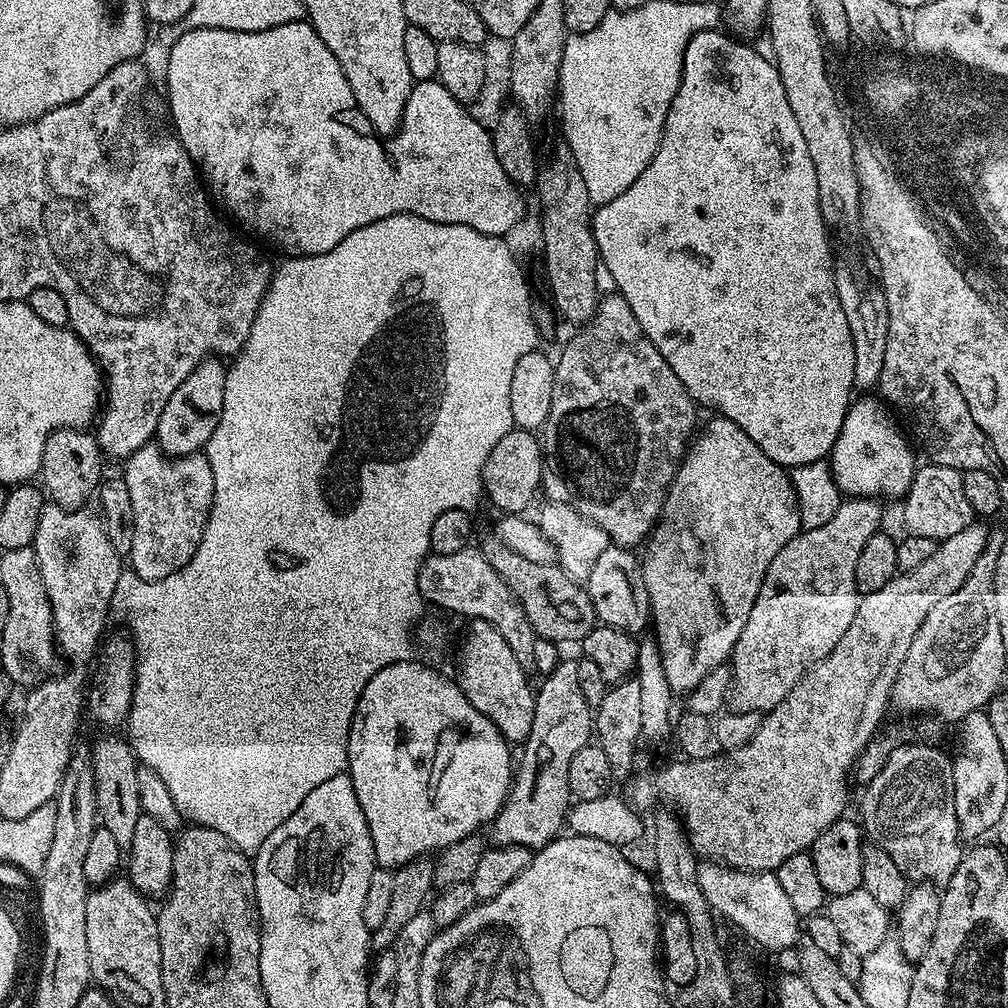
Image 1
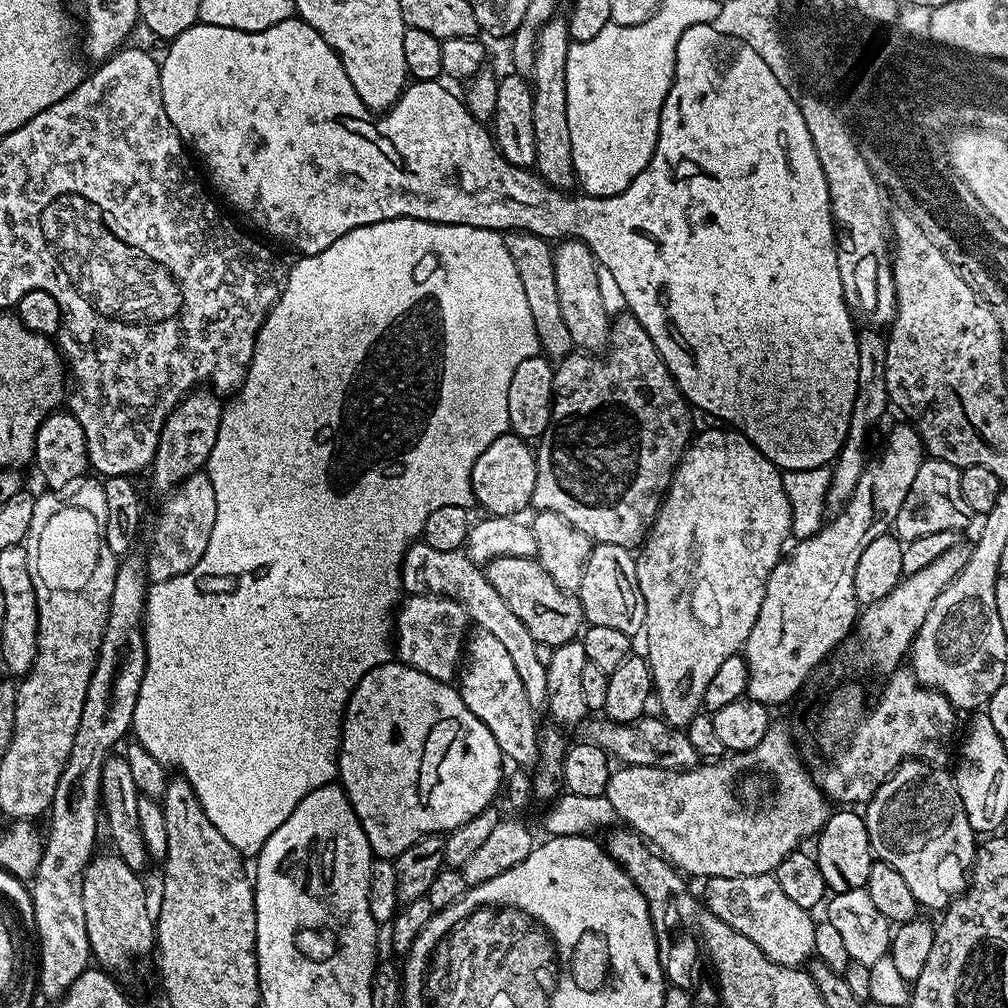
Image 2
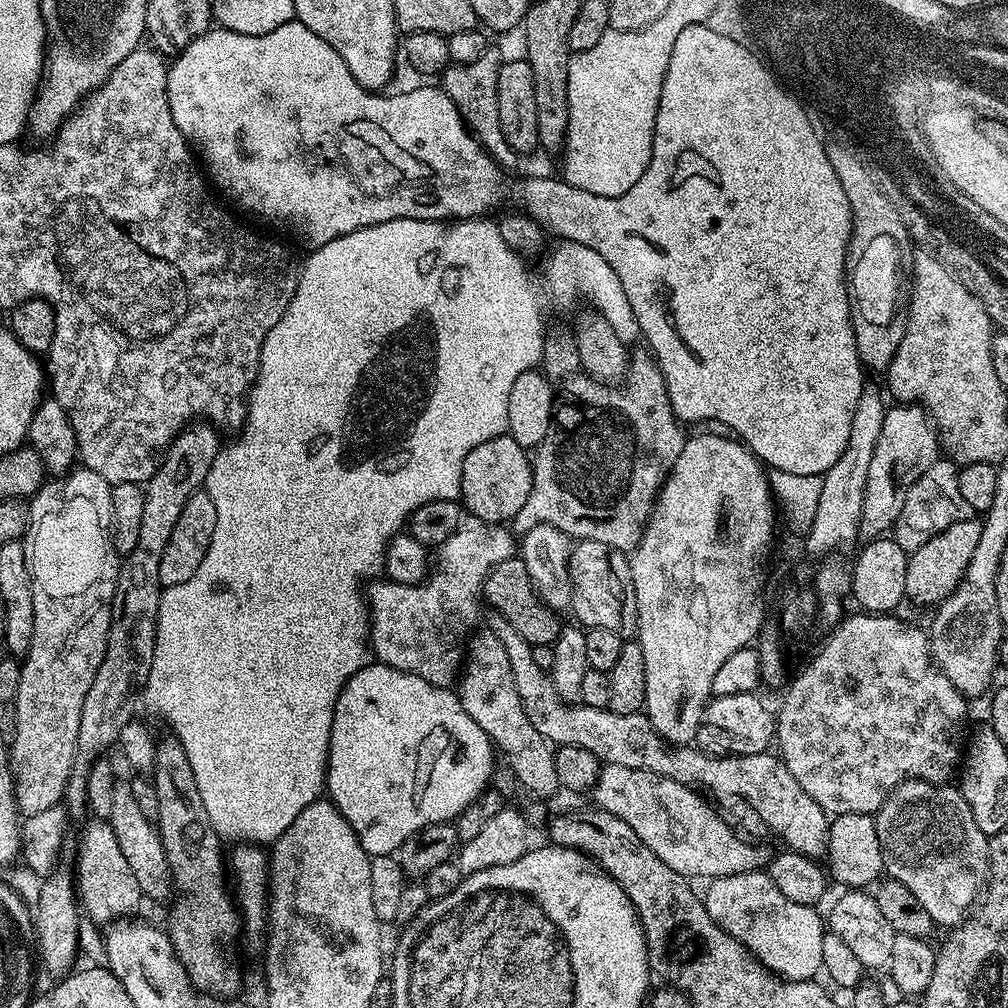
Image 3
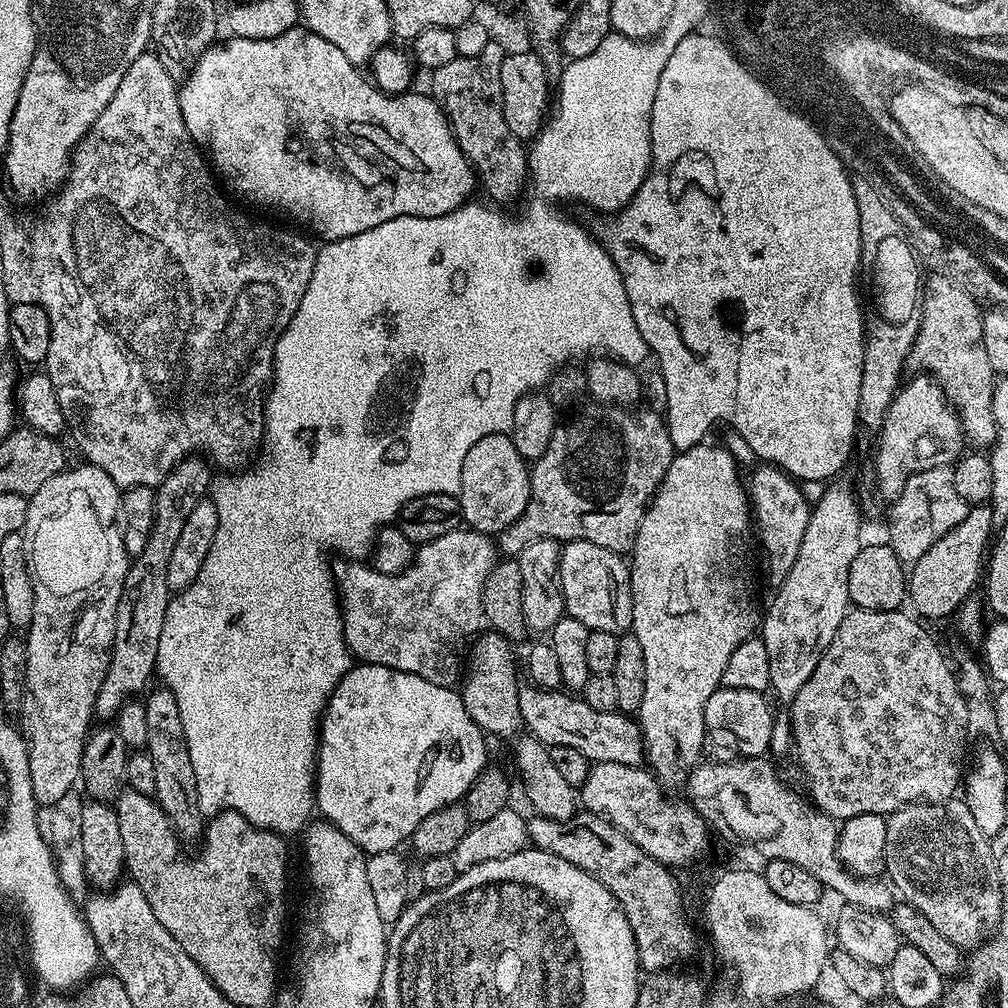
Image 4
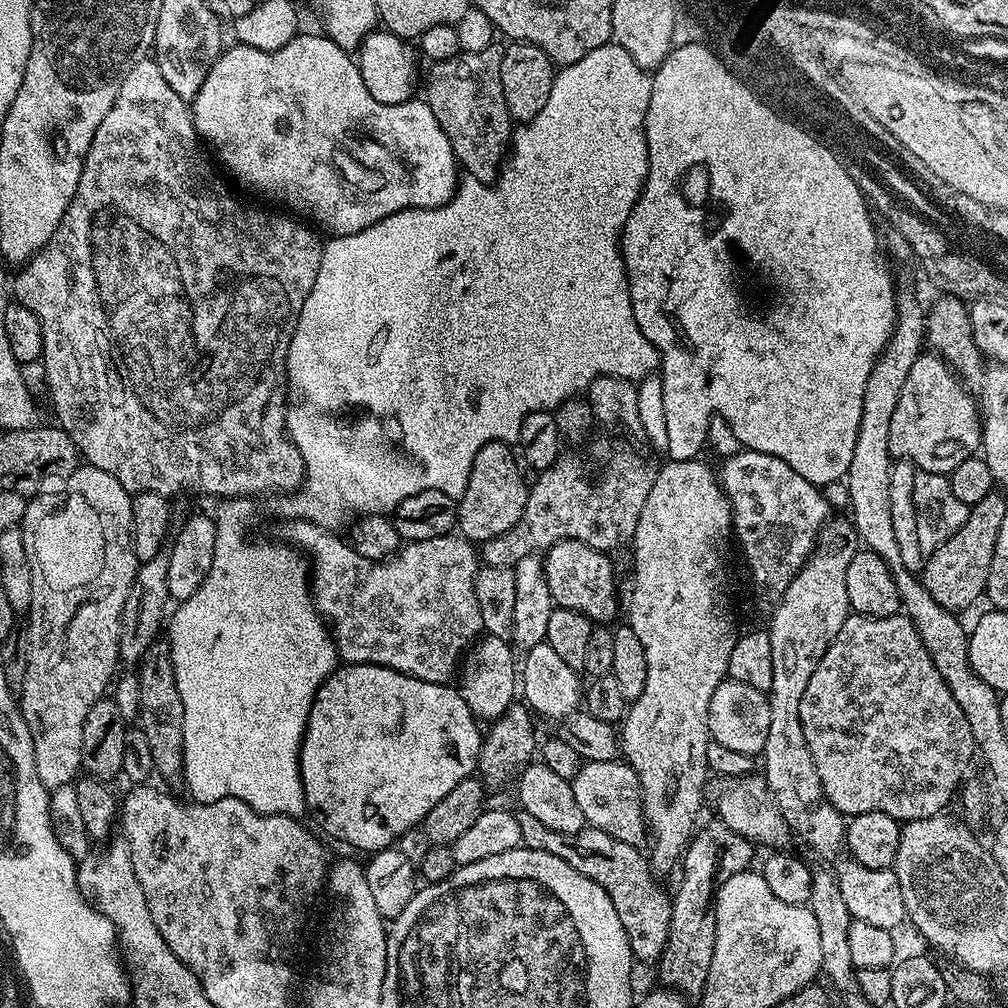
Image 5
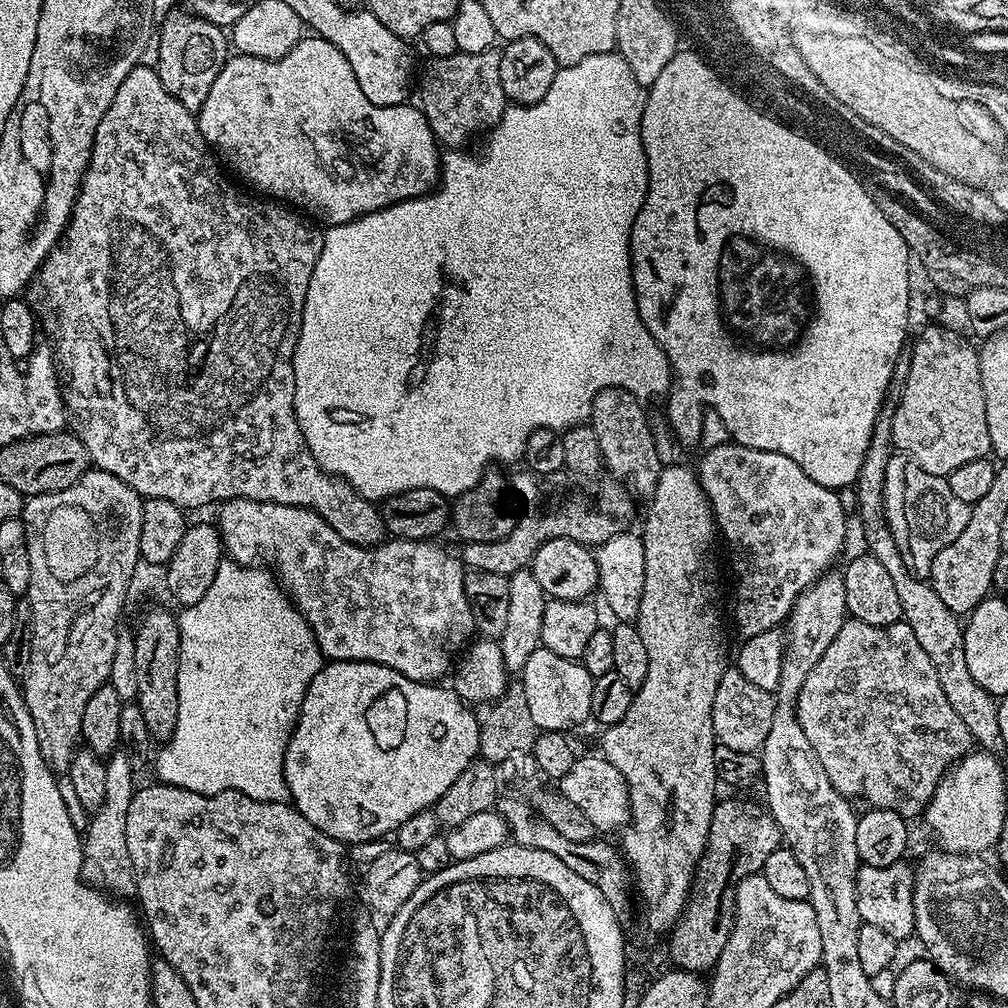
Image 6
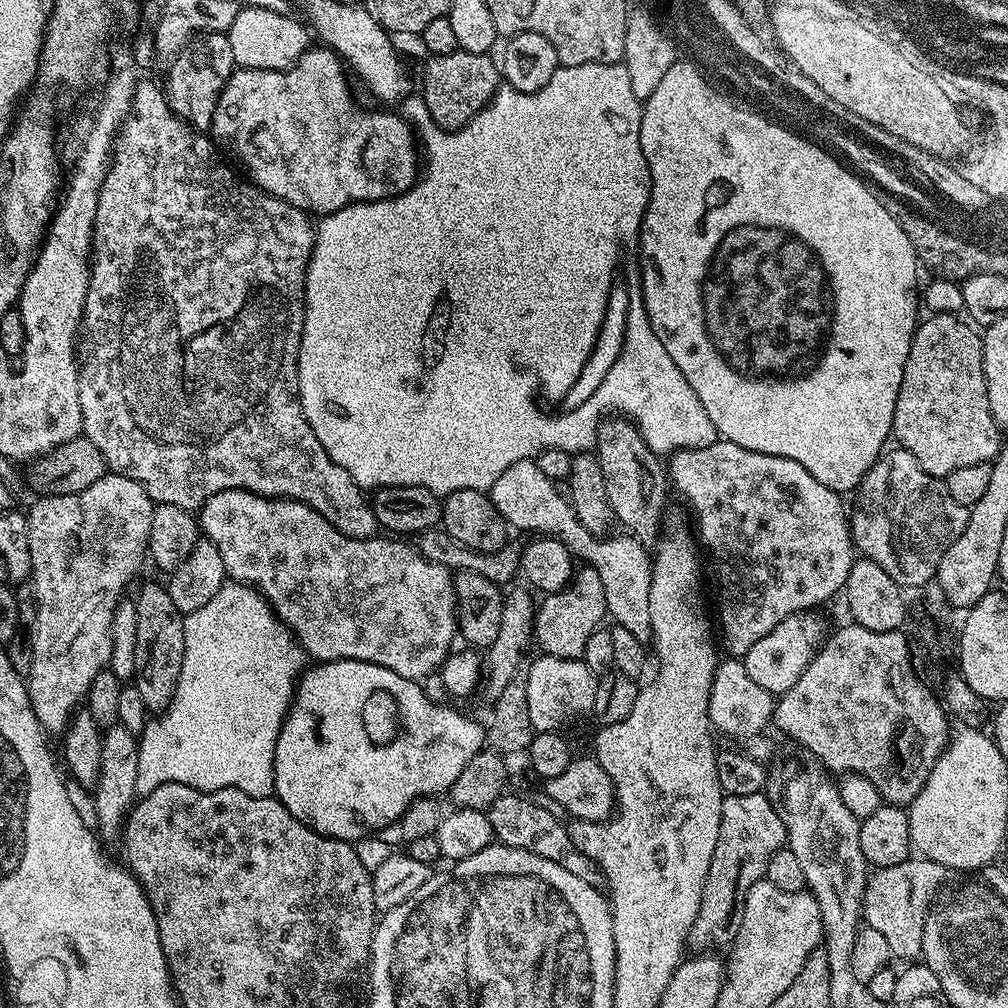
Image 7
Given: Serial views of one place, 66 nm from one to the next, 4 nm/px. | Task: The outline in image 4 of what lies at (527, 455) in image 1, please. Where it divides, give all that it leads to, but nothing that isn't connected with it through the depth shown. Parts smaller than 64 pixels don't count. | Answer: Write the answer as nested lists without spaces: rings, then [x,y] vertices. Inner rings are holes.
[[[486,434],[486,438],[470,446],[466,462],[462,462],[462,486],[458,495],[463,523],[475,532],[489,534],[509,528],[526,510],[531,481],[529,461],[518,452],[511,435]]]

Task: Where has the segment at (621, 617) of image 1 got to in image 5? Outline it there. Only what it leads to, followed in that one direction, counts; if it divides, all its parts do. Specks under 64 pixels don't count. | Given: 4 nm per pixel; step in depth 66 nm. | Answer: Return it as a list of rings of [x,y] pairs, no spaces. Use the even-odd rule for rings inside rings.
[[[560,540],[553,544],[547,552],[543,553],[544,573],[546,582],[550,586],[552,603],[555,607],[574,610],[578,614],[587,616],[593,622],[612,622],[616,611],[621,611],[622,600],[616,597],[616,568],[612,565],[613,557],[606,552],[599,552],[597,548],[586,546],[586,542],[577,540]]]

